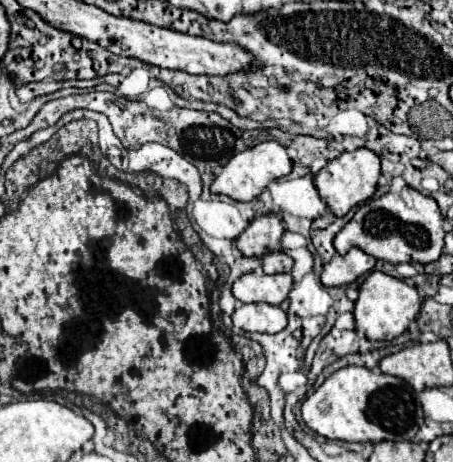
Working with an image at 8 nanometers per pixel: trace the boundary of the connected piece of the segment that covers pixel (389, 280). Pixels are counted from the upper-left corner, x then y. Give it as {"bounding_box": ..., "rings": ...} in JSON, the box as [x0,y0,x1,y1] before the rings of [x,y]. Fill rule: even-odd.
{"bounding_box":[355,272,421,340],"rings":[[[371,272],[359,286],[359,298],[355,302],[355,330],[363,332],[369,340],[393,340],[401,336],[411,320],[421,310],[421,296],[405,280],[397,280],[383,272]]]}

